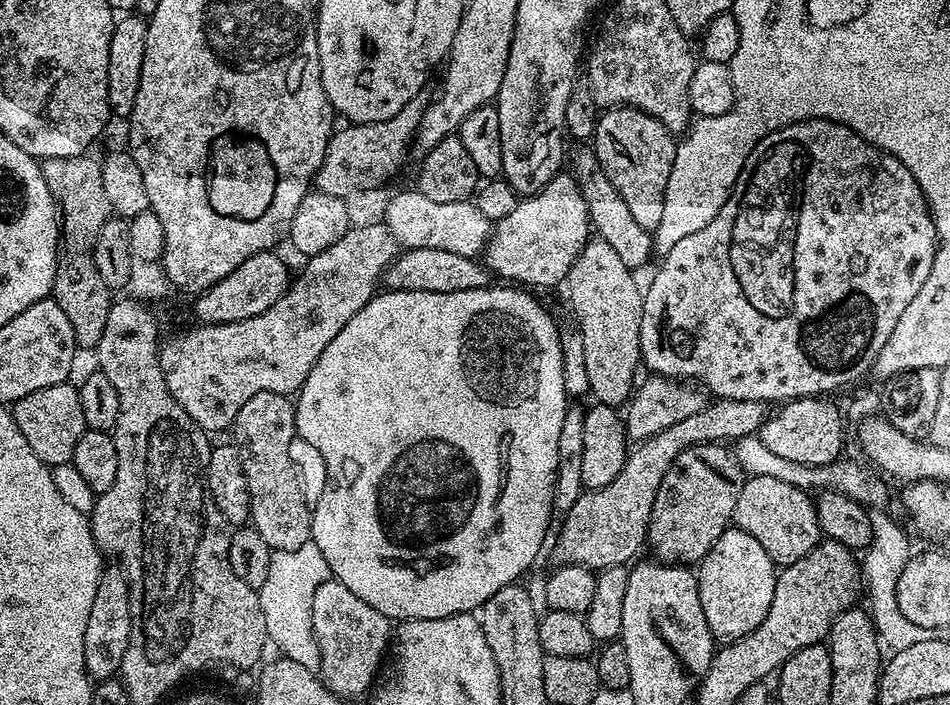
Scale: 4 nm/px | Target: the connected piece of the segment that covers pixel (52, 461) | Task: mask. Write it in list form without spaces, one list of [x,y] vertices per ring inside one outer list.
[[[65,382],[34,390],[34,394],[26,394],[26,398],[15,401],[10,411],[30,450],[38,454],[43,464],[55,466],[71,461],[78,440],[86,431],[82,402],[75,383]]]

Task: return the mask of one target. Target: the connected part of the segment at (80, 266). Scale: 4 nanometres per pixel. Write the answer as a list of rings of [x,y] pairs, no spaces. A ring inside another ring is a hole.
[[[91,155],[71,156],[70,158],[52,158],[43,161],[46,186],[56,199],[58,219],[60,222],[60,239],[62,247],[56,258],[56,277],[52,283],[52,296],[62,306],[70,326],[74,326],[74,338],[81,349],[95,349],[106,330],[106,314],[114,303],[98,266],[94,266],[94,246],[102,226],[113,215],[110,198],[102,186],[101,161],[91,160]]]

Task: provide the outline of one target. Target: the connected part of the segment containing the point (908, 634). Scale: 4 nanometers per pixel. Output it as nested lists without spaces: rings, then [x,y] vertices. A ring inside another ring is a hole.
[[[884,510],[871,513],[872,540],[863,553],[864,560],[862,556],[862,584],[865,589],[868,587],[868,600],[872,603],[872,625],[876,628],[881,645],[885,649],[897,652],[906,650],[906,646],[914,646],[918,642],[930,642],[934,636],[929,629],[914,626],[914,622],[910,622],[906,614],[898,610],[898,578],[910,558],[910,551],[908,552],[908,540],[904,537],[903,530],[886,513]]]

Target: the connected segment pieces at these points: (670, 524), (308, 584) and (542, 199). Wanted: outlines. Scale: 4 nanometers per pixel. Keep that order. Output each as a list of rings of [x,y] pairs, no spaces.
[[[715,443],[696,444],[678,454],[678,458],[666,470],[666,478],[662,478],[662,486],[658,486],[658,498],[654,498],[654,510],[648,523],[647,547],[657,561],[681,566],[696,566],[718,542],[718,538],[732,524],[734,502],[738,502],[740,487],[745,482],[745,475],[736,462],[736,457],[724,446]]]
[[[314,543],[298,546],[298,550],[273,552],[270,558],[270,574],[259,588],[262,614],[266,614],[266,630],[269,641],[280,647],[279,655],[298,662],[298,666],[316,670],[320,666],[318,642],[314,638],[314,594],[316,588],[329,579],[328,563],[322,558],[322,550]]]
[[[558,174],[543,190],[517,202],[514,211],[506,214],[506,218],[495,221],[494,231],[488,237],[488,245],[482,253],[482,263],[493,277],[501,276],[504,279],[501,281],[511,282],[516,286],[527,286],[532,290],[552,288],[555,284],[563,285],[567,281],[570,266],[574,266],[578,254],[590,238],[590,221],[586,200],[580,193],[574,176],[564,175]]]

